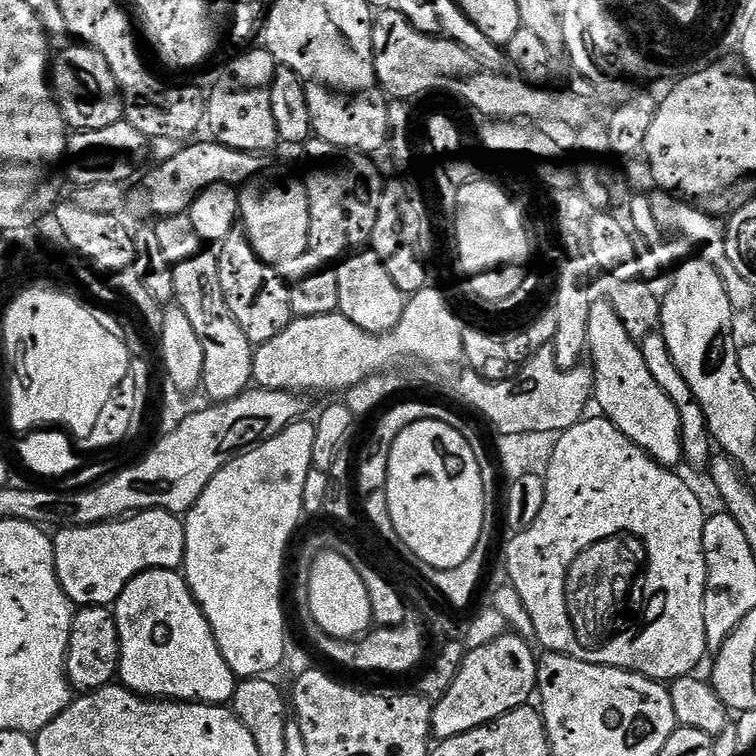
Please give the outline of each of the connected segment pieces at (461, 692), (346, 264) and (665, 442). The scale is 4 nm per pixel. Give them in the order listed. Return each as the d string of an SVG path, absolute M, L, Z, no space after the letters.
M511 634L499 636L486 646L478 646L468 650L460 664L459 672L454 680L450 682L449 688L444 692L444 696L432 704L433 737L437 741L456 738L458 734L466 734L478 726L489 724L498 718L502 718L502 714L506 714L510 710L525 707L531 701L528 699L531 696L533 699L536 692L537 663L537 653L532 653L531 646L522 637L511 636Z
M357 250L335 265L338 274L338 311L340 315L350 318L358 330L368 332L371 336L380 336L383 332L394 330L402 322L406 294L394 286L382 258L371 250Z
M596 298L592 301L586 338L586 356L587 359L592 359L590 371L594 404L601 408L597 409L602 413L604 419L609 420L618 430L622 430L622 434L626 434L626 438L630 438L630 442L637 444L656 463L665 466L676 466L676 463L681 463L684 451L680 441L680 415L672 399L662 391L662 386L658 386L658 382L654 382L650 370L646 370L646 358L642 358L639 343L632 340L630 334L626 334L626 326L622 326L618 314L614 314L614 306L610 306L603 298Z

